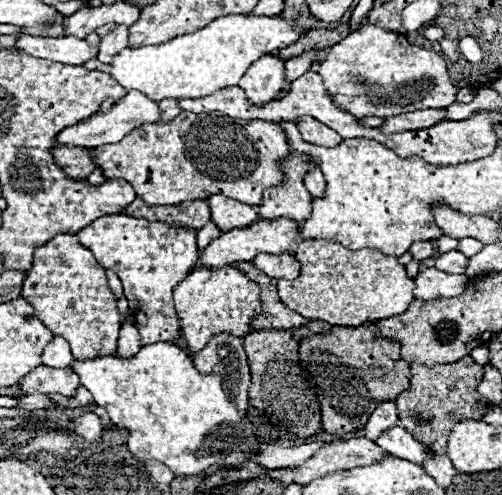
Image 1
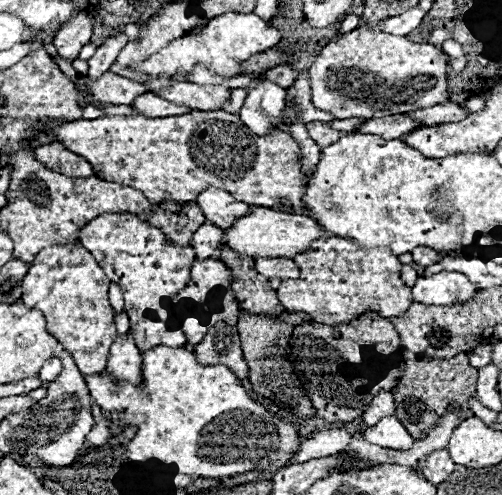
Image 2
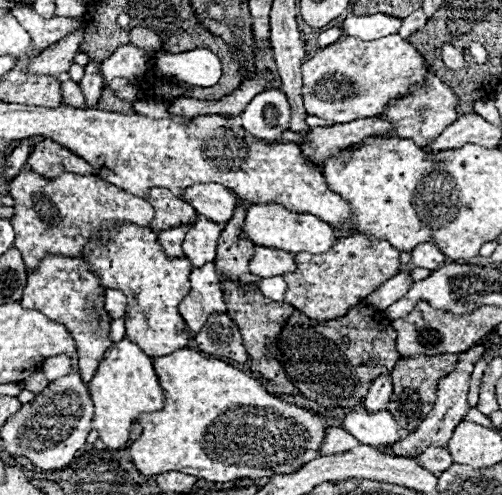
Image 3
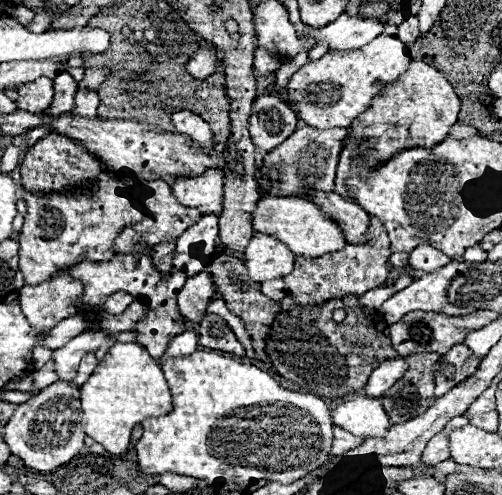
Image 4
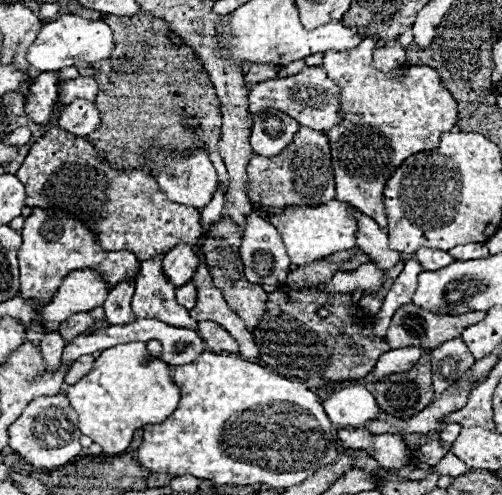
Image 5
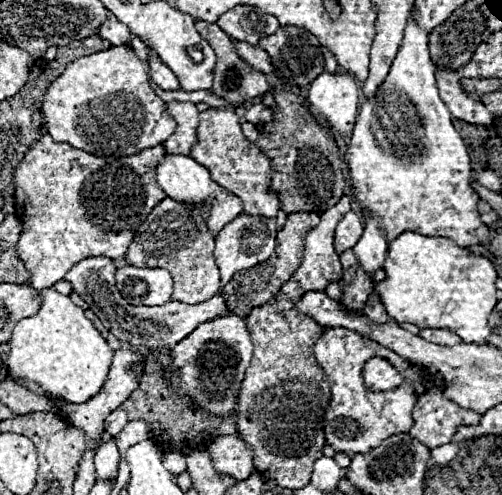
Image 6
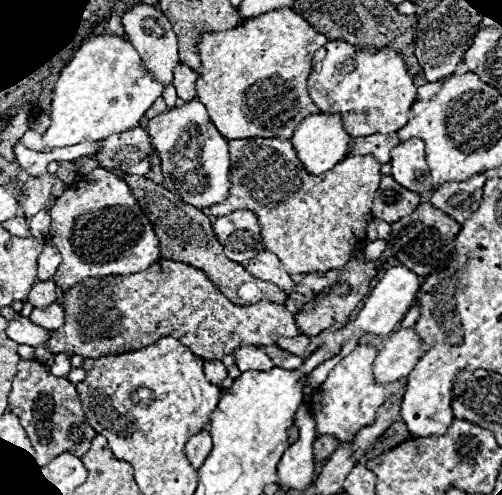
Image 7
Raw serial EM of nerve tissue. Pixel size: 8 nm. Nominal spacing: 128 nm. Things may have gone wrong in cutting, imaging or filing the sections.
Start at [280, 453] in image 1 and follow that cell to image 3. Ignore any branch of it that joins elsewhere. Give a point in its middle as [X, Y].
[339, 442]

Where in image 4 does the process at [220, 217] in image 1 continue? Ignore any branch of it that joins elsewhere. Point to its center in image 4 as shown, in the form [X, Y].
[205, 192]

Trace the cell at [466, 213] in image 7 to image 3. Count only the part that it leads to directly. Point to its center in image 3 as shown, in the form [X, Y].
[452, 403]

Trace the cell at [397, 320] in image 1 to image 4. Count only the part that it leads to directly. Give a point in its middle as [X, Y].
[420, 332]

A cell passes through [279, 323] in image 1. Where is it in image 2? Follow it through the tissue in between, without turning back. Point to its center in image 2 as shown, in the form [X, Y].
[253, 292]

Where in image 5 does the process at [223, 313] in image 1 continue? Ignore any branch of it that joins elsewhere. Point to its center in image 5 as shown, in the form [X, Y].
[186, 295]

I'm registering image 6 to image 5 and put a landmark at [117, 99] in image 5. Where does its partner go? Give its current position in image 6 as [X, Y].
[190, 438]

